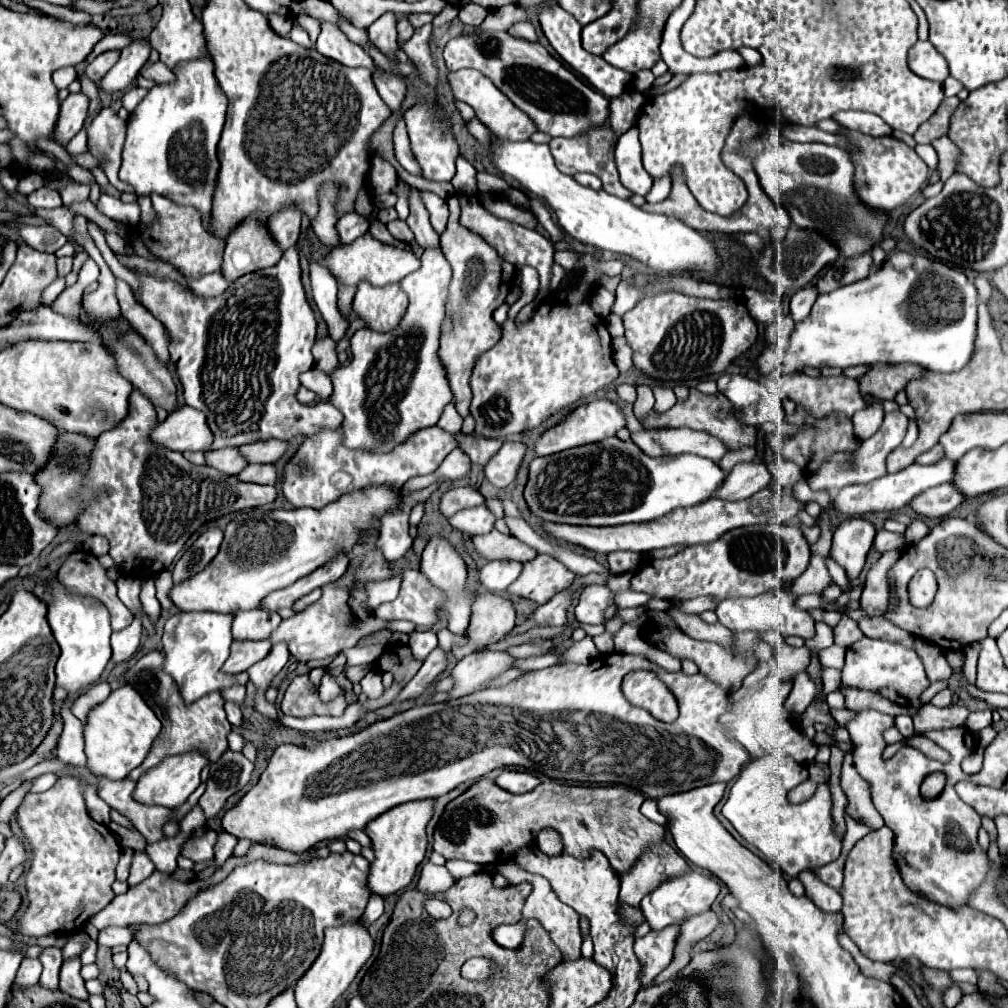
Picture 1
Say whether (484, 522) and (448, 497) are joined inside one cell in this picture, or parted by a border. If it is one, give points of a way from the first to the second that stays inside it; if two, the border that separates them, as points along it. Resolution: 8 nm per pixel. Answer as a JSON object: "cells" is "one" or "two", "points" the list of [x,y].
{"cells":"two","points":[[449,519],[451,516],[454,516],[457,512],[460,512],[462,509],[477,507],[481,504],[486,503]]}

